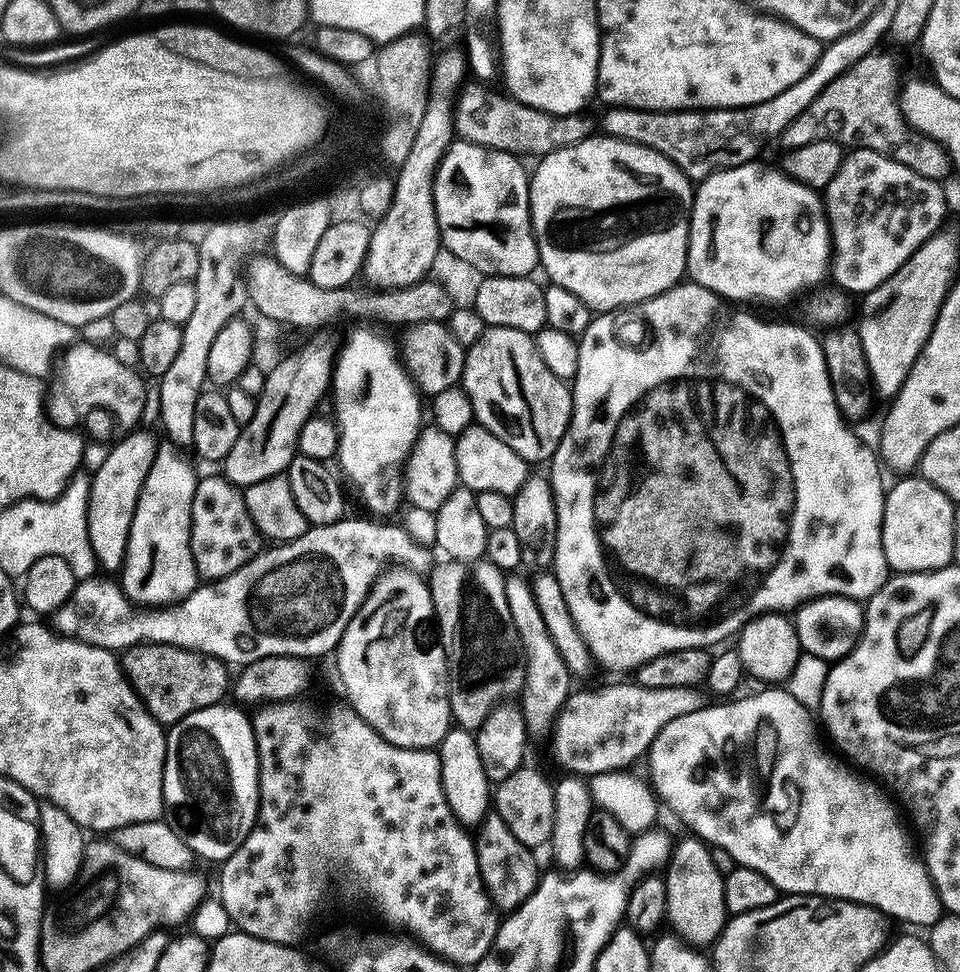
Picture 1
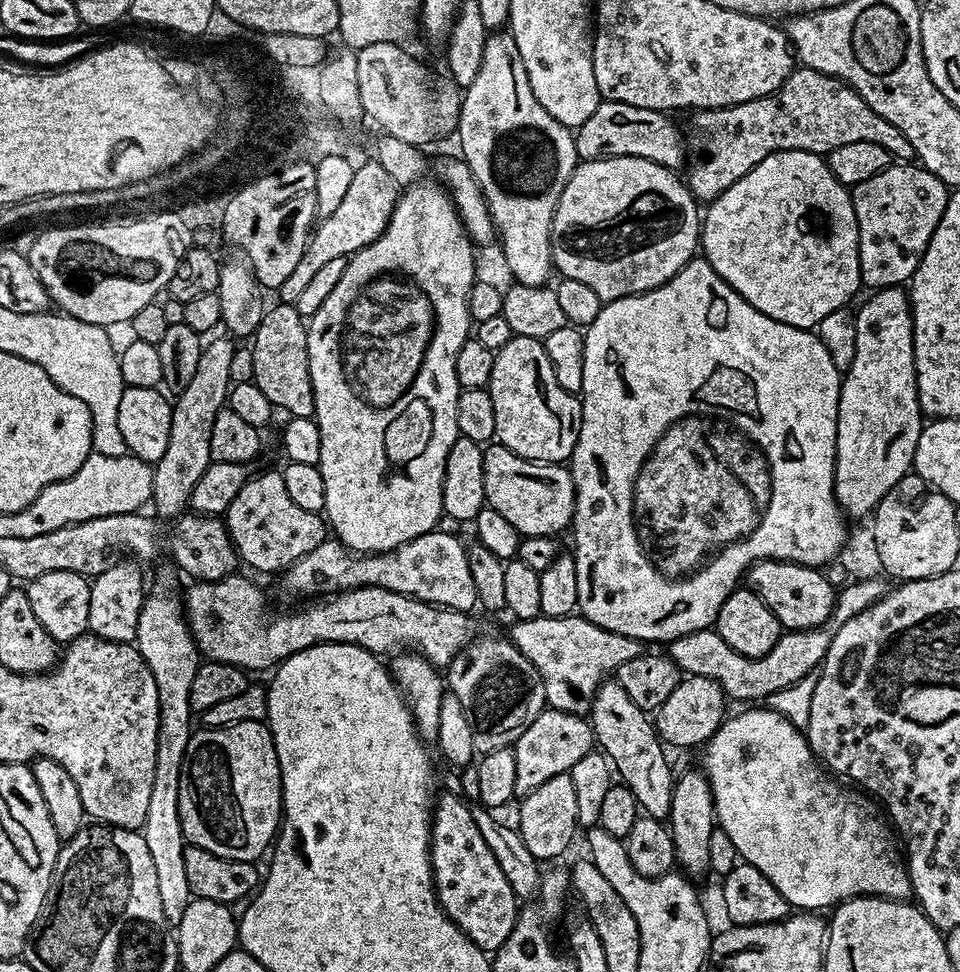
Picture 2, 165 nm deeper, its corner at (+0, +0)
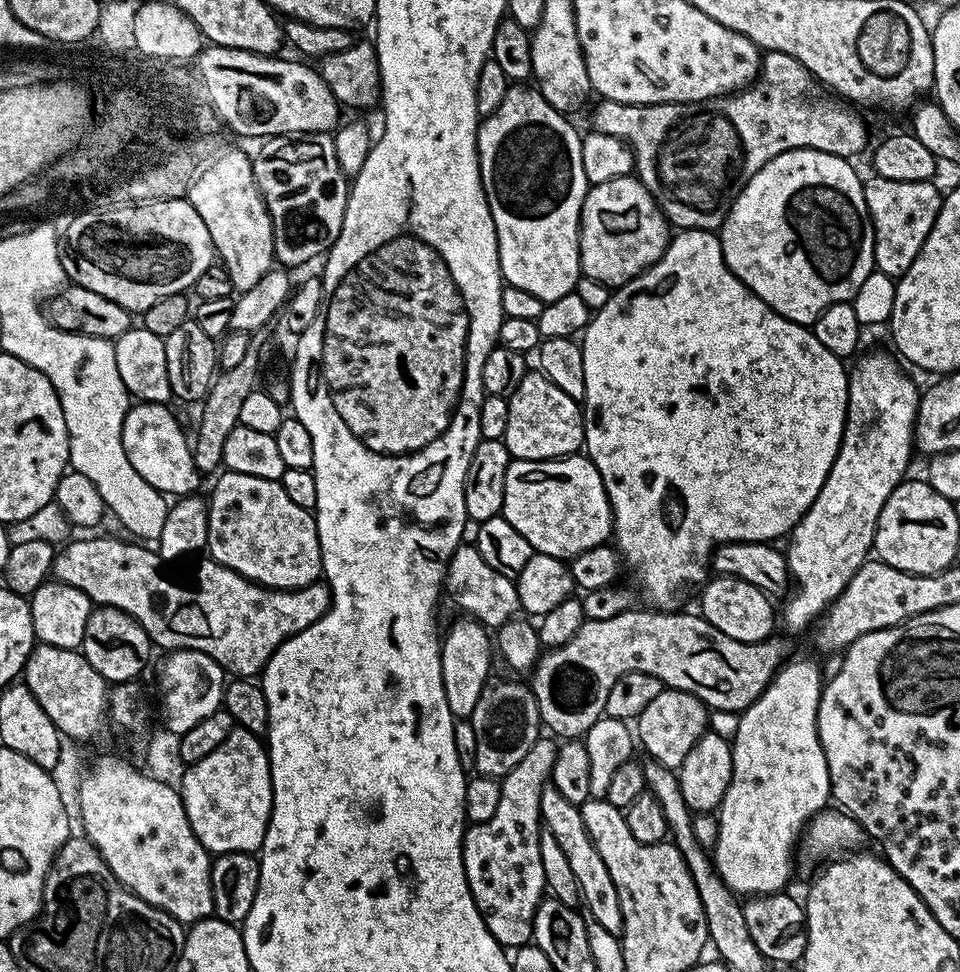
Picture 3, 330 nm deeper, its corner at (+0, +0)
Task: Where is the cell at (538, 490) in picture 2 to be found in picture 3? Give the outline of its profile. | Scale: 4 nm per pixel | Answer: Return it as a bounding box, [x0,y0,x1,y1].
[502,454,612,562]

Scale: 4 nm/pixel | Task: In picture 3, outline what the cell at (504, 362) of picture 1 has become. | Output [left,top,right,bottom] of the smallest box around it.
[503,370,584,460]

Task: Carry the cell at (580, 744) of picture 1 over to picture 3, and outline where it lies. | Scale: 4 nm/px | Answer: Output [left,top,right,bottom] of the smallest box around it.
[464,738,557,950]

